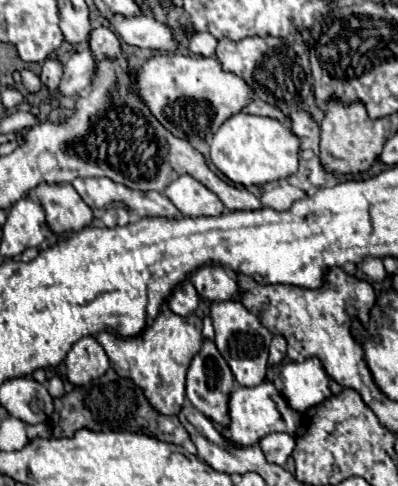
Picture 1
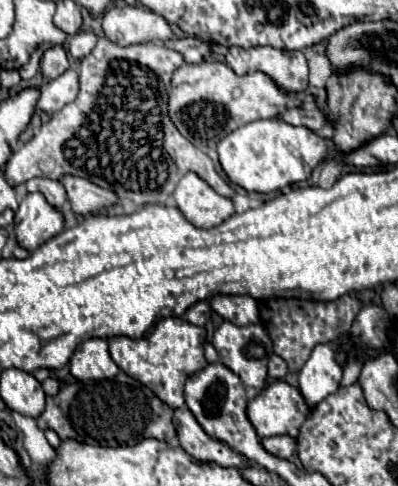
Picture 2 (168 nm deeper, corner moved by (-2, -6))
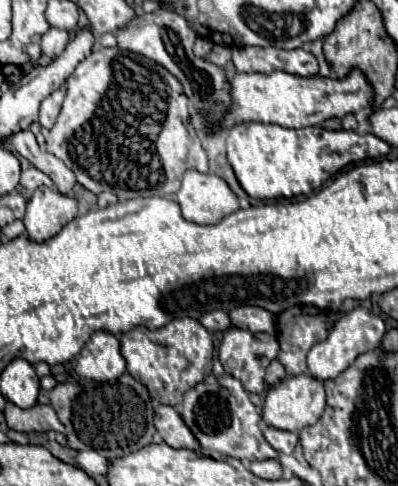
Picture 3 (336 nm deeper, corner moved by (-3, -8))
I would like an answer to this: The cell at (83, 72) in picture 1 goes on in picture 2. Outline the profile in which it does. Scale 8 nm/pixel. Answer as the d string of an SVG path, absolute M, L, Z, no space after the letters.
M66 70L56 80L40 86L38 108L46 114L54 114L62 110L64 104L72 102L78 96L78 74L74 70Z

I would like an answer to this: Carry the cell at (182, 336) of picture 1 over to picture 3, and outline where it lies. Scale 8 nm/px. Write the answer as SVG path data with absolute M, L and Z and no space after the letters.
M179 318L155 332L141 326L121 334L121 354L127 362L127 372L147 386L155 402L179 406L183 394L211 374L213 340L197 320Z

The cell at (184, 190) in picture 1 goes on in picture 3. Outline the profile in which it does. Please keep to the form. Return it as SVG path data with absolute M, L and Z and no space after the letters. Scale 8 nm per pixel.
M195 170L185 172L177 192L177 202L183 218L201 226L213 226L239 210L239 200L225 180L215 174L201 174Z

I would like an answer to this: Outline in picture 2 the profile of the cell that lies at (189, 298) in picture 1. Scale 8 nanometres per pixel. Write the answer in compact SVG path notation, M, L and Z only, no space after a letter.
M198 302L198 304L194 304L192 308L188 308L188 312L184 314L184 320L192 322L192 324L196 324L196 326L204 326L204 324L208 322L210 314L212 314L210 304L208 304L208 302Z

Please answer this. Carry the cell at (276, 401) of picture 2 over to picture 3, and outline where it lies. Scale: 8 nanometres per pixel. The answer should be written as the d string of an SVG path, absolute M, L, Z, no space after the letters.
M301 374L301 376L291 376L285 378L283 382L275 384L265 398L265 408L263 408L263 422L271 428L277 430L287 430L287 432L299 432L305 426L311 426L319 420L319 416L323 414L325 408L325 390L323 390L323 382Z

